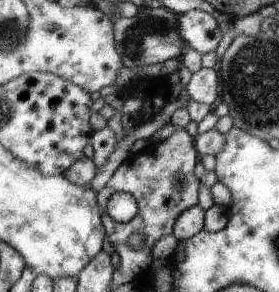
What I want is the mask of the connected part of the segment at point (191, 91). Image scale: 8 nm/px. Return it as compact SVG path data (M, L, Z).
M201 67L191 73L186 85L186 95L189 100L213 107L219 102L219 82L216 68Z

